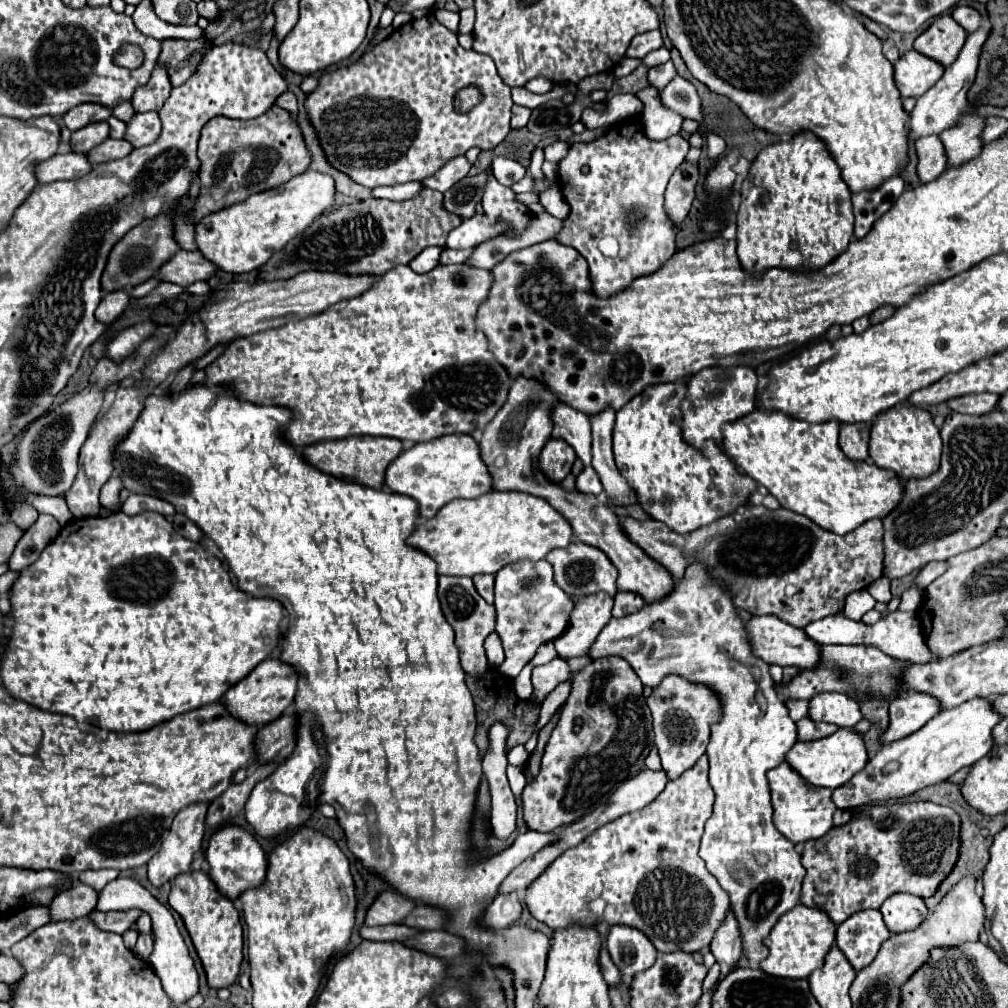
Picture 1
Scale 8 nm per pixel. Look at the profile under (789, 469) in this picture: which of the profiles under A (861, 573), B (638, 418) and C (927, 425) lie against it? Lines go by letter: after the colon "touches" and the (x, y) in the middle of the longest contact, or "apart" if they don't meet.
A: touches (825, 528)
B: touches (739, 468)
C: touches (888, 469)

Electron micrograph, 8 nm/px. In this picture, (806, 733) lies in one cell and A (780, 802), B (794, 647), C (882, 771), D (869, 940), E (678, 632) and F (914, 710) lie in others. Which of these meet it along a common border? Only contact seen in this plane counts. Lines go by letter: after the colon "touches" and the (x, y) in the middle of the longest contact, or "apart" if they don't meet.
A: apart
B: apart
C: apart
D: apart
E: touches (796, 730)
F: apart

